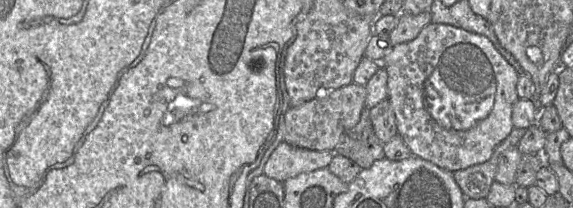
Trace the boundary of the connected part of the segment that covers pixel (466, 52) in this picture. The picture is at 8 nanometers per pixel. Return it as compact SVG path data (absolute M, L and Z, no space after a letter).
M429 23L412 41L393 46L392 51L380 62L388 74L388 98L396 117L398 134L409 147L413 156L418 156L451 173L465 170L471 166L488 161L495 148L507 138L513 130L512 110L519 100L516 85L519 75L516 70L497 51L493 43L485 36L468 32L445 24Z

